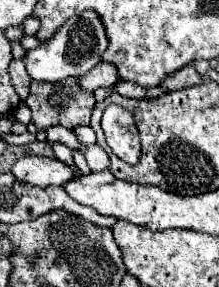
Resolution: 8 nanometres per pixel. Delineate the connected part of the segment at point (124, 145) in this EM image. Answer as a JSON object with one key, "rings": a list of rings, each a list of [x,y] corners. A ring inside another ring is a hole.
{"rings":[[[116,105],[108,107],[102,115],[102,131],[106,135],[106,143],[124,163],[136,165],[140,159],[140,137],[134,113]]]}

